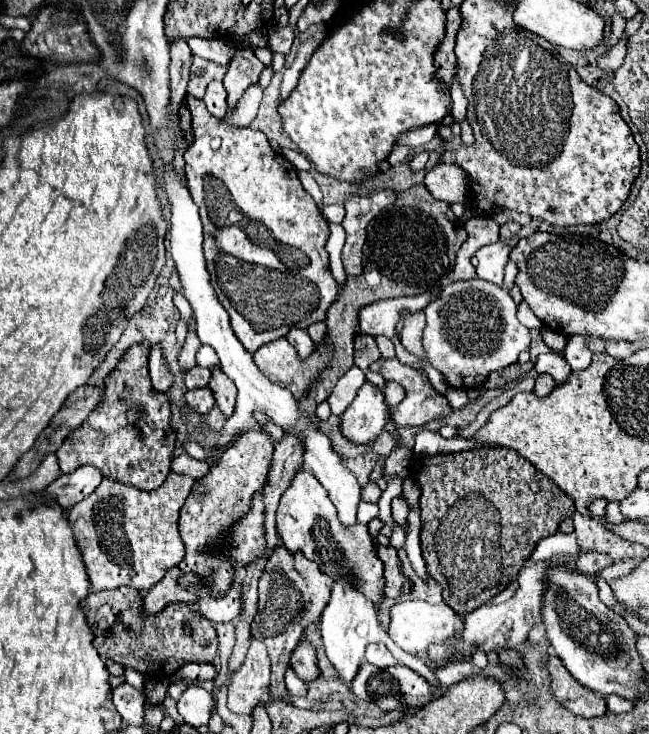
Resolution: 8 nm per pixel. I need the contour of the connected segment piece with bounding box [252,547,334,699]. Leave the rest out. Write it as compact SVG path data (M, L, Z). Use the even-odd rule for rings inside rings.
M278 547L266 563L264 575L260 577L260 601L258 615L252 623L252 637L268 647L268 655L272 661L272 691L278 699L288 693L284 685L284 671L290 663L290 655L302 639L304 627L320 619L322 609L330 599L332 583L334 579L322 573L316 563L306 561L300 555L290 555L286 547Z

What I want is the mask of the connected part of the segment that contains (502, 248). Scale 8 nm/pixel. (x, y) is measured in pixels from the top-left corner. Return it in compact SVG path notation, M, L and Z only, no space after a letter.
M496 241L496 243L480 247L474 253L476 259L478 259L478 267L476 267L478 277L484 279L484 281L490 281L494 285L502 285L502 281L504 281L504 267L508 263L510 251L512 251L512 247L502 243L502 241Z

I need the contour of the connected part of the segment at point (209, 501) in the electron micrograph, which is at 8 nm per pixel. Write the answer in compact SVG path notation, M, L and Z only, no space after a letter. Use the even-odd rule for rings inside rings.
M254 427L242 433L222 453L222 459L214 467L210 467L210 471L202 479L196 481L196 485L192 487L192 493L188 495L180 511L180 535L186 543L186 557L180 565L172 567L160 583L156 583L148 591L148 595L144 597L144 605L142 605L144 615L156 615L170 603L198 601L196 587L182 589L178 585L178 577L184 573L196 573L202 579L206 579L206 585L210 585L210 591L216 595L228 591L234 579L234 569L230 567L230 563L222 563L218 555L206 555L200 549L210 547L210 543L218 543L218 539L222 539L222 531L230 527L230 519L236 519L238 515L246 515L246 511L250 511L250 497L254 495L254 491L262 489L262 485L266 483L270 463L272 463L272 441L266 431L262 431L260 427Z

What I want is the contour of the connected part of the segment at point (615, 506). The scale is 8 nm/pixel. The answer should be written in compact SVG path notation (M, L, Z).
M610 501L610 503L606 505L606 515L604 515L602 519L606 519L606 523L612 523L612 525L618 525L618 523L628 521L628 519L620 513L620 503L618 503L618 501Z

